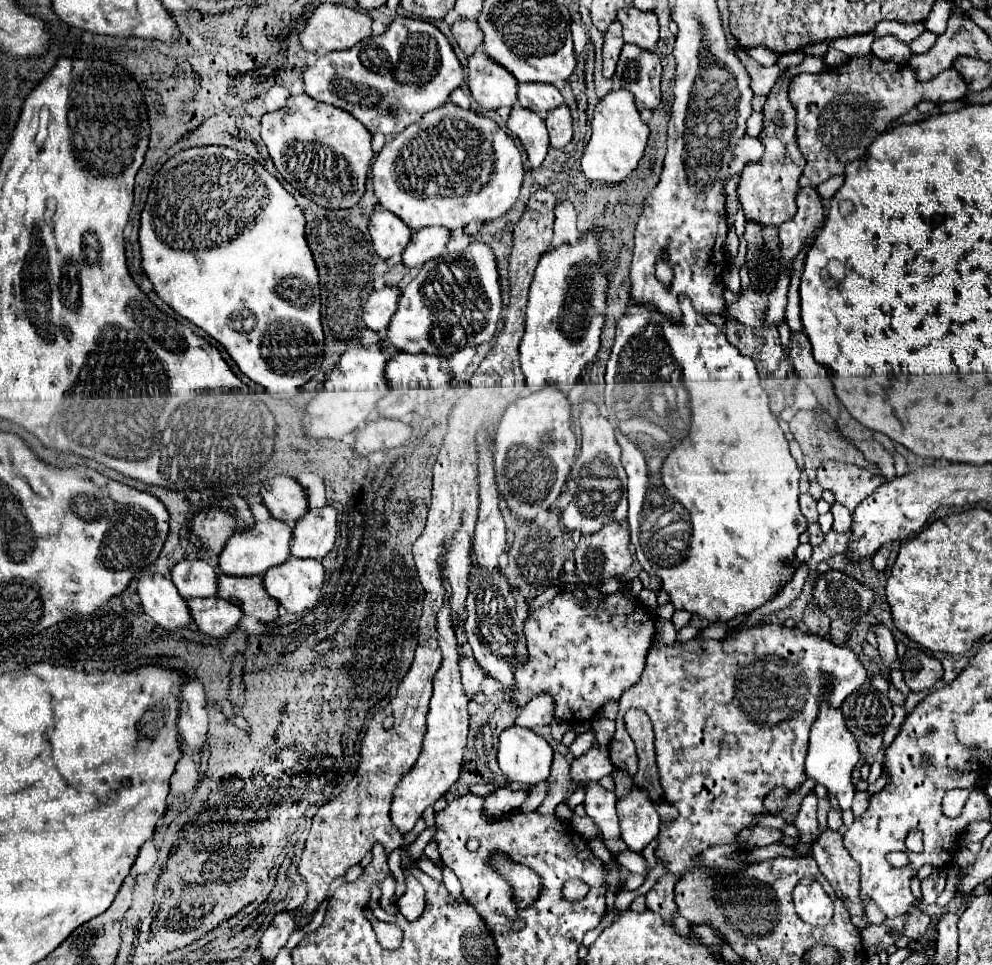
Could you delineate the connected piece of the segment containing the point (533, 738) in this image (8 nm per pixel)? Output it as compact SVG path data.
M510 726L500 734L498 766L510 782L544 782L552 766L552 748L532 728Z

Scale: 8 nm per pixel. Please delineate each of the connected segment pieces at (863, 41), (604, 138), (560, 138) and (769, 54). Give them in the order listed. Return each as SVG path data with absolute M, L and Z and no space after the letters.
M858 34L858 36L848 36L848 38L838 38L832 42L832 48L838 48L846 52L850 58L862 58L864 54L870 54L870 46L874 42L874 36L868 34Z
M614 90L606 94L594 108L592 138L582 156L582 170L586 178L612 182L612 184L622 182L632 170L636 170L644 154L648 136L650 136L650 128L642 122L632 94L628 90Z
M566 104L546 114L546 128L552 148L564 148L572 140L572 114Z
M754 46L754 48L746 48L746 52L754 58L754 60L758 60L760 64L764 64L764 66L770 66L770 64L774 64L776 62L776 58L780 56L780 52L774 52L774 50L770 50L768 46Z

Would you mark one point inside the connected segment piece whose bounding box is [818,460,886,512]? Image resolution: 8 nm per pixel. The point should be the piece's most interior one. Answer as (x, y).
(850, 485)

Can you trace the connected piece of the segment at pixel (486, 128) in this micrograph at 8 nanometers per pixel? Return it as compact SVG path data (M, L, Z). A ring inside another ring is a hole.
M450 102L386 142L372 164L378 204L400 216L410 230L426 226L456 230L470 222L500 218L518 200L522 180L522 154L514 140L494 120Z

